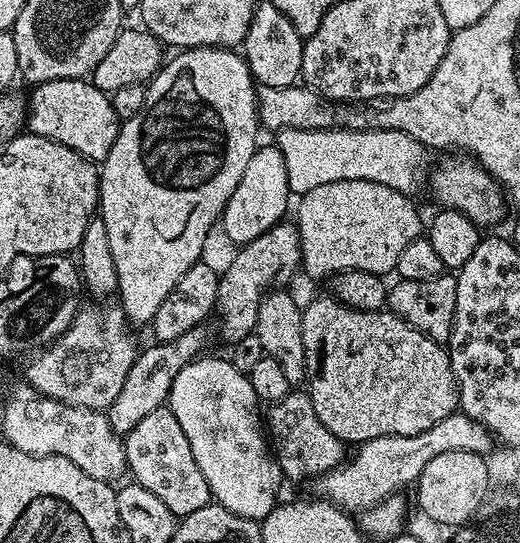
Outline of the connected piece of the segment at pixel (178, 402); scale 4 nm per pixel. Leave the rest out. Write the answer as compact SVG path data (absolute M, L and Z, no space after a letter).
M199 356L184 368L180 368L176 380L172 380L168 405L176 420L180 420L180 428L184 428L188 444L192 444L192 456L196 456L196 464L200 464L204 480L208 480L213 501L228 508L228 512L236 512L236 516L261 520L279 505L278 489L284 485L284 479L278 459L268 449L264 418L263 415L262 418L258 415L258 397L256 392L252 392L249 377L241 374L225 357L206 357L210 356Z

